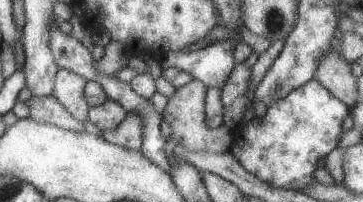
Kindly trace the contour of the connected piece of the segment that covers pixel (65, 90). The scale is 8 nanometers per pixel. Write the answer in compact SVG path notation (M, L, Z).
M65 68L59 69L55 76L53 95L65 106L67 112L84 124L88 119L90 106L85 98L86 78Z

